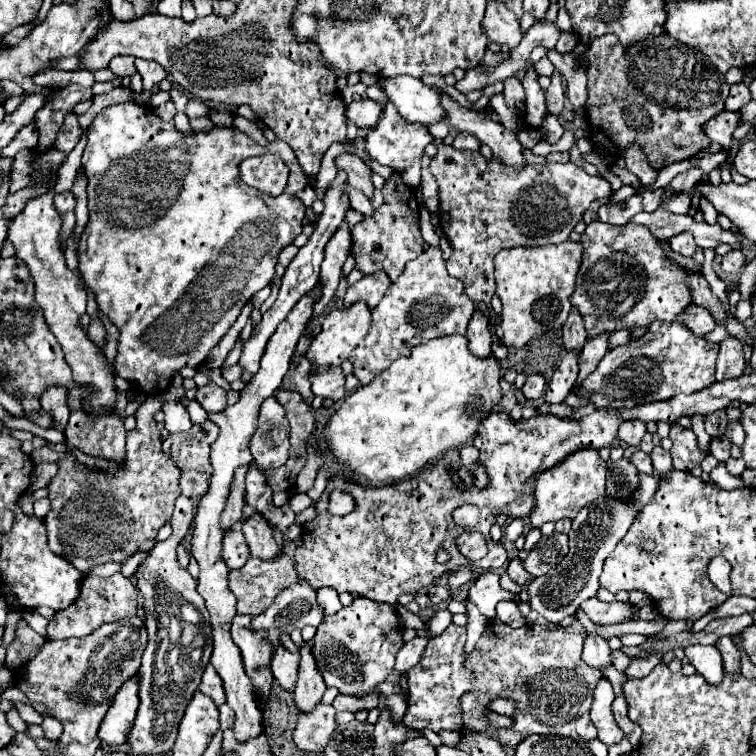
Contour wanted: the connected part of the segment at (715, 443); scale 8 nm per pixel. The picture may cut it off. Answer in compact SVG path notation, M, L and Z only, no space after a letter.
M715 436L711 440L710 453L719 460L719 462L725 462L729 458L729 448L731 448L731 442L725 438L725 436Z

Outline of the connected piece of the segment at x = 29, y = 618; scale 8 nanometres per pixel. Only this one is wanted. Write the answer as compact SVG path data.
M25 610L23 612L23 620L37 632L37 634L41 634L41 636L45 636L47 638L47 624L49 624L49 620L47 618L43 618L41 614L37 614L35 610Z

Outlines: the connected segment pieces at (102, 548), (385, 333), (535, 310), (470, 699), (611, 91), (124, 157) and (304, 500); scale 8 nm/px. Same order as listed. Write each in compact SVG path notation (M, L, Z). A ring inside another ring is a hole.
M147 396L147 400L139 406L135 418L137 426L135 430L127 432L127 460L119 474L107 474L107 472L83 472L75 468L73 456L59 462L59 474L51 480L47 486L49 498L51 498L51 510L45 516L44 523L47 526L47 538L51 552L63 556L67 562L71 562L79 572L89 572L91 566L107 564L107 562L127 562L141 544L147 540L155 540L159 528L171 518L173 504L179 490L179 468L161 452L161 438L159 430L155 426L155 414L161 410L161 400L157 396Z
M429 246L419 258L405 266L405 272L391 282L383 300L373 310L373 322L367 336L351 352L353 374L361 384L369 384L395 358L409 356L417 344L449 334L465 334L475 304L465 294L463 282L451 278L445 268L443 250Z
M563 242L549 246L517 246L509 250L501 250L495 256L495 280L497 280L497 296L503 302L503 346L521 348L533 336L557 330L565 324L571 302L569 296L575 288L575 278L579 272L583 256L583 246L579 242Z
M491 620L473 654L463 662L475 676L475 690L461 696L465 728L487 734L489 722L483 712L489 702L499 696L511 698L519 706L517 716L513 718L515 726L511 730L499 730L501 744L515 748L525 736L547 736L547 712L551 730L549 734L559 734L575 740L575 724L571 722L583 716L583 712L589 712L595 684L601 680L601 672L581 660L583 636L587 636L587 630L577 620L559 630L549 630L539 624L525 624L523 628L513 630L497 620Z
M667 34L647 38L633 46L621 46L617 36L599 36L591 42L589 50L579 56L581 62L587 62L587 132L591 144L603 152L603 156L617 156L619 150L625 152L631 144L639 144L641 152L647 156L647 162L661 170L673 162L687 160L707 148L711 140L701 132L701 126L723 112L723 104L729 96L729 84L725 76L703 56L697 48L685 46L673 40Z
M133 102L125 104L113 104L107 106L103 112L99 112L89 126L89 140L83 152L83 168L89 178L89 208L95 208L89 214L89 222L79 238L79 248L77 248L77 258L79 258L79 272L83 276L83 282L87 288L93 290L95 300L99 310L121 330L119 336L119 376L125 378L127 382L135 384L139 392L143 394L157 394L159 390L159 380L163 374L167 374L167 388L171 384L171 378L175 372L179 372L183 366L193 366L197 368L199 364L205 362L209 350L223 338L223 334L233 326L237 320L243 304L261 288L265 288L273 274L275 274L275 264L277 264L277 254L283 246L291 244L297 234L303 230L303 202L297 198L297 192L305 188L307 176L299 168L299 162L295 160L295 152L283 142L275 140L269 146L259 146L253 142L247 134L239 132L237 128L215 128L211 132L189 132L181 134L173 124L163 122L159 116L153 114L151 106L139 106ZM259 154L279 154L283 162L289 168L289 182L283 194L279 196L265 196L257 192L255 188L245 186L239 180L239 162L249 158L249 156L259 156Z
M293 494L291 496L291 500L289 500L289 506L291 506L291 510L295 512L295 514L299 514L299 512L303 512L307 506L311 506L313 502L311 502L311 498L307 496L307 494Z

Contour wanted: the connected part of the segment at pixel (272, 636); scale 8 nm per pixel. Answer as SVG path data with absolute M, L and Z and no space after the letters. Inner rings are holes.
M295 582L285 588L273 602L271 608L253 616L251 628L265 630L271 650L281 648L281 636L291 634L307 624L319 626L323 612L315 602L315 590L303 582Z

